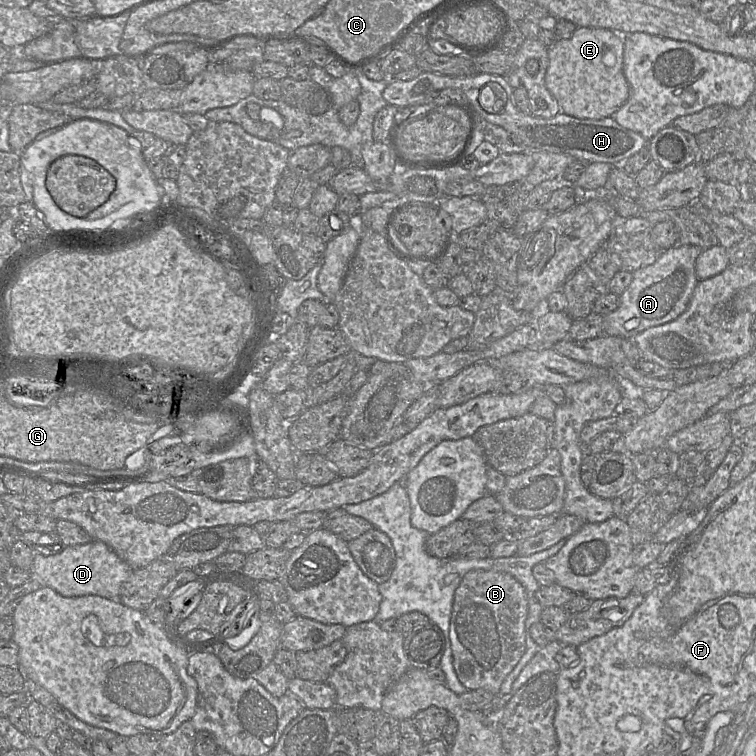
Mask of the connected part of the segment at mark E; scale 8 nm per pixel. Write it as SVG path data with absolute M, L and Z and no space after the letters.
M577 27L571 37L548 48L545 84L561 112L580 119L613 117L628 100L630 87L624 75L624 39L610 29Z

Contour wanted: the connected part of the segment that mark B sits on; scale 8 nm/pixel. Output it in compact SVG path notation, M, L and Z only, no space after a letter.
M471 570L454 593L449 639L453 667L468 690L484 689L497 696L506 676L525 652L528 598L525 588L505 572Z

